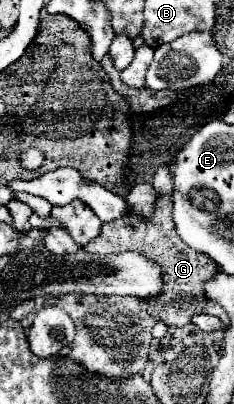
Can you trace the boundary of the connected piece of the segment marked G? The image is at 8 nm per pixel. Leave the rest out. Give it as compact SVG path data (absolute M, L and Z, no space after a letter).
M163 195L157 199L157 211L151 219L143 219L135 213L127 213L125 217L121 217L117 221L103 223L97 239L87 243L83 249L87 253L101 253L101 255L139 251L147 259L159 263L163 267L163 281L165 281L163 293L159 297L145 299L143 303L147 303L147 309L157 313L163 323L183 327L191 321L191 315L203 313L203 307L207 303L207 297L203 293L203 285L215 275L215 261L211 257L187 247L179 239L179 235L175 233L175 227L173 227L171 209L173 209L171 197Z

